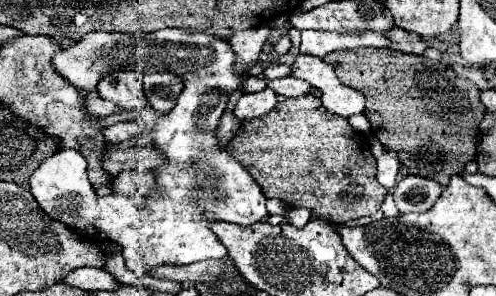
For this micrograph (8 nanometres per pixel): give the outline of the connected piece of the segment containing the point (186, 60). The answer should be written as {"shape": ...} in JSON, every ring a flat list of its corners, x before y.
{"shape":[[160,29,152,33,88,33,82,37,76,45,62,49,58,55,54,55,52,63,56,65,56,71,68,79,74,87,86,89,86,101,84,107,88,113,94,113,98,117,112,115,117,111,117,106,98,95,96,85,100,77,106,73,122,71,122,69,134,69,136,73,144,75,150,73,150,61,156,61,156,71,170,71,176,73,182,83,184,91,178,97,176,107,158,119,158,125,152,131,154,145,160,153,168,157,168,163,164,167,156,169,156,195,152,199,140,199,140,195,124,197,124,195,106,195,98,197,94,187,88,183,86,177,86,161,54,161,54,155,44,159,44,163,38,167,38,171,30,179,30,193,36,197,40,207,56,221,66,223,68,227,74,227,82,233,84,239,90,243,104,243,114,241,122,247,122,255,126,261,126,267,138,275,148,275,152,269,160,265,188,265,202,259,214,259,224,257,222,243,216,239,216,235,210,231,208,223,212,219,218,221,236,221,244,227,266,221,266,197,258,183,250,177,250,173,232,157,226,149,216,143,214,131,218,127,218,121,228,105,230,93,242,91,244,79,248,77,248,71,236,71,236,55,228,41,212,35,210,31,184,31,184,29]]}

